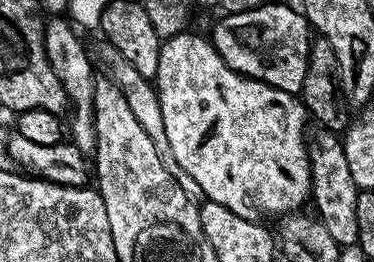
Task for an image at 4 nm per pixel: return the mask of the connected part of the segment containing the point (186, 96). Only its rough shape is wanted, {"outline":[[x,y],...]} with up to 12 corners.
{"outline":[[164,40],[173,162],[244,219],[311,199],[304,103]]}

